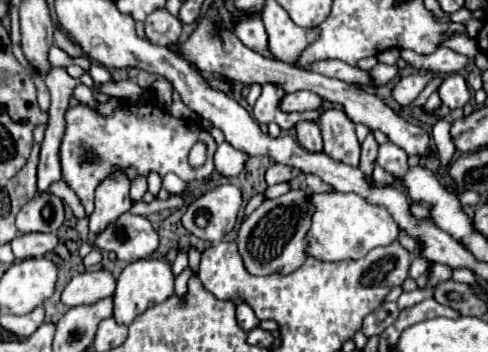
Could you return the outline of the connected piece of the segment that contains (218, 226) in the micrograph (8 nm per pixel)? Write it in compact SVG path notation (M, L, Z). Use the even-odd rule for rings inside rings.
M222 185L196 199L182 217L182 225L196 237L220 243L234 225L242 207L240 189L234 185Z

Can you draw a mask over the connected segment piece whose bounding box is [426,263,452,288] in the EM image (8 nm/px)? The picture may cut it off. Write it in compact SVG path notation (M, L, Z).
M434 263L432 275L426 285L426 288L433 287L440 281L446 281L452 278L452 270L444 264Z

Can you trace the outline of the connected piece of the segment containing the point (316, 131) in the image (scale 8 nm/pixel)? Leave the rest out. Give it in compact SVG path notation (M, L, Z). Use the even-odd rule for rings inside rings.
M298 121L296 125L296 137L298 143L308 151L322 151L322 135L316 121Z

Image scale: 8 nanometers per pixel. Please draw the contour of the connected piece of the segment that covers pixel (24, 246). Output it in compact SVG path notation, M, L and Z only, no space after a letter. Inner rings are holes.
M26 233L14 239L10 245L16 259L20 261L30 257L42 257L58 245L58 235L56 233Z

